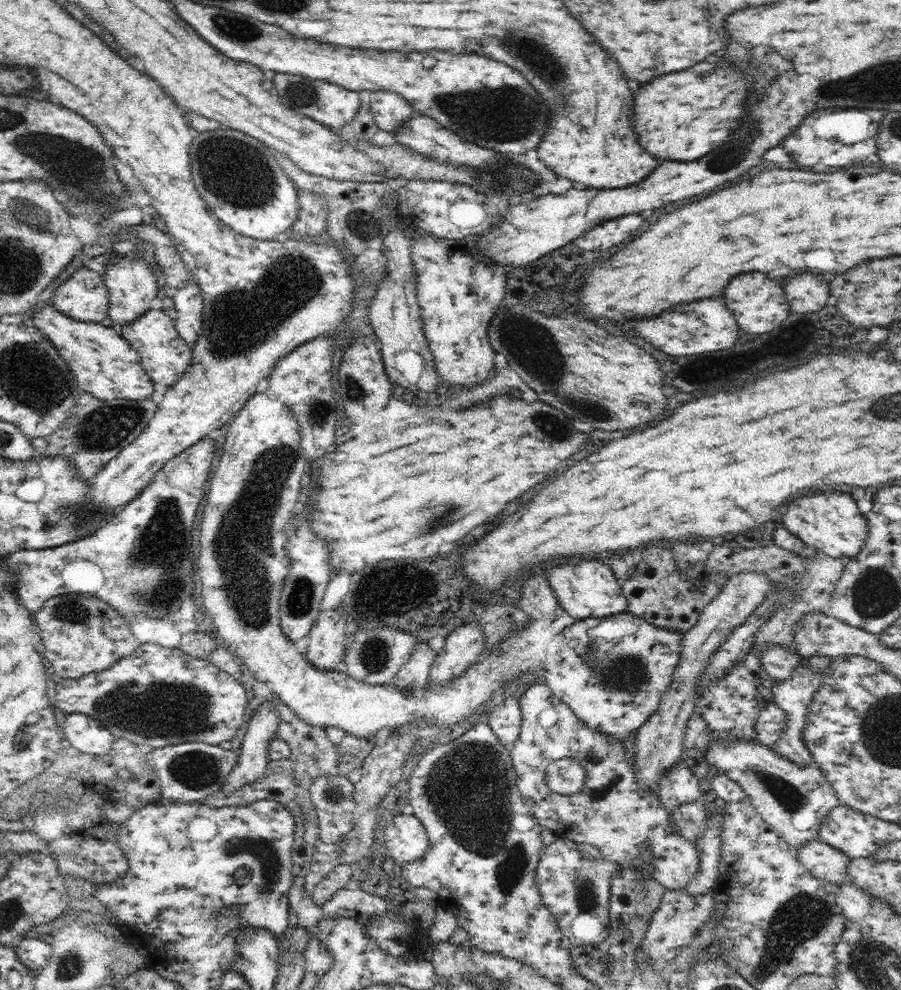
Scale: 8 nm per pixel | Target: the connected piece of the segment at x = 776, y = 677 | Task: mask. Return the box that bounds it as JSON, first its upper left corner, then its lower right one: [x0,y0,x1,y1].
[761,646,803,684]

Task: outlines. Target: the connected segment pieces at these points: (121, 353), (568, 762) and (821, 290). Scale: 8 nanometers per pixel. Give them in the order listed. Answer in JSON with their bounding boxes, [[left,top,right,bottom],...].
[[33,304,159,400],[545,756,586,795],[784,272,830,312]]

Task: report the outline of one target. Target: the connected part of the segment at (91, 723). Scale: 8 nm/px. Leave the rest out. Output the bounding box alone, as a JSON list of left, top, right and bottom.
[63,713,116,756]

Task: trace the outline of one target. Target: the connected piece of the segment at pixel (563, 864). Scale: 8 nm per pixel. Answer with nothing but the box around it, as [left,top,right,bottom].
[534,836,617,944]

